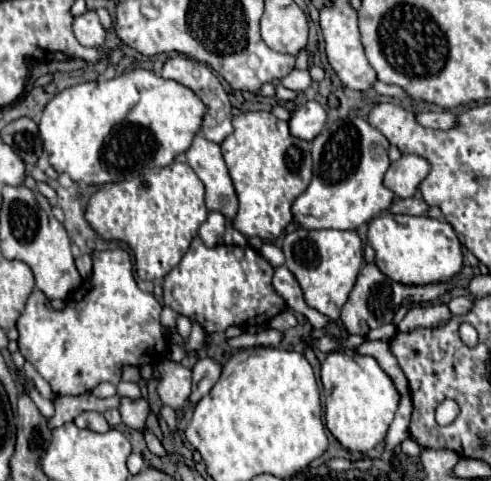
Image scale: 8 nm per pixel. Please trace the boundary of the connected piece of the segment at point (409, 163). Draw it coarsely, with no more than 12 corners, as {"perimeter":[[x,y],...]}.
{"perimeter":[[402,155],[384,175],[398,197],[412,197],[430,163]]}

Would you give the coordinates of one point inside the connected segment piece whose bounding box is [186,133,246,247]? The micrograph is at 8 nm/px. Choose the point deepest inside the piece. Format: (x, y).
(204, 157)

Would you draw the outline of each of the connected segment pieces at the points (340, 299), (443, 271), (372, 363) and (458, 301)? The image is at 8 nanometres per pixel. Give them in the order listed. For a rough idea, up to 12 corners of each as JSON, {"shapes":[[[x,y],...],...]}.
{"shapes":[[[294,229],[286,267],[338,321],[362,269],[354,231]],[[388,213],[368,223],[376,267],[426,285],[462,269],[450,223]],[[374,357],[322,363],[326,427],[342,447],[384,441],[400,393]],[[454,297],[448,303],[452,315],[464,315],[472,307],[472,299]]]}

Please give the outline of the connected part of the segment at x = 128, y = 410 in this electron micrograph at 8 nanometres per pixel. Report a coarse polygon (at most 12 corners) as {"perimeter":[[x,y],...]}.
{"perimeter":[[120,397],[120,415],[128,427],[142,431],[148,401]]}

